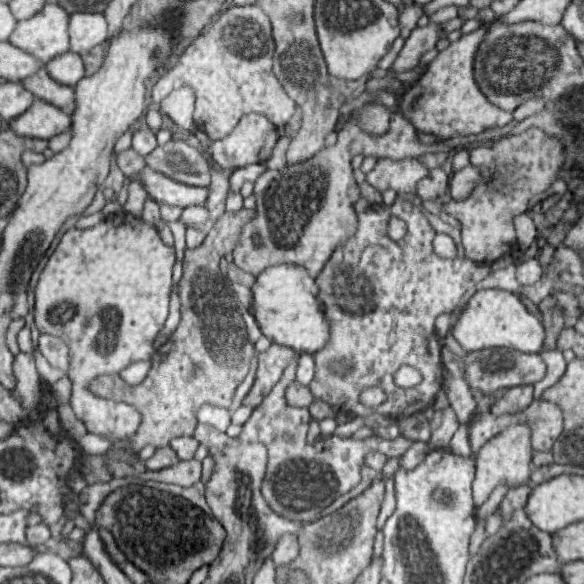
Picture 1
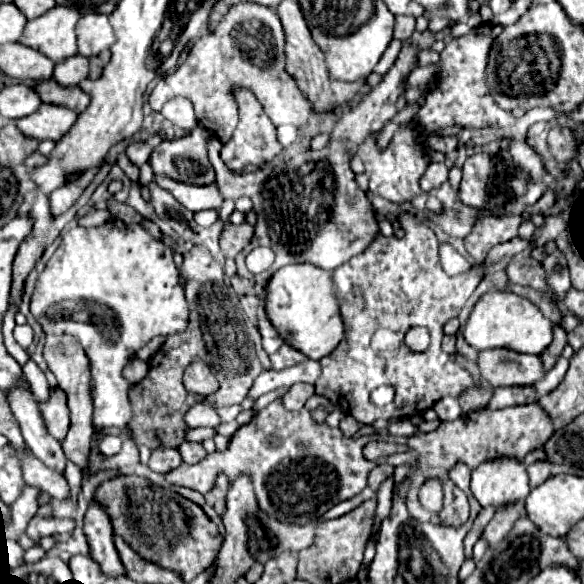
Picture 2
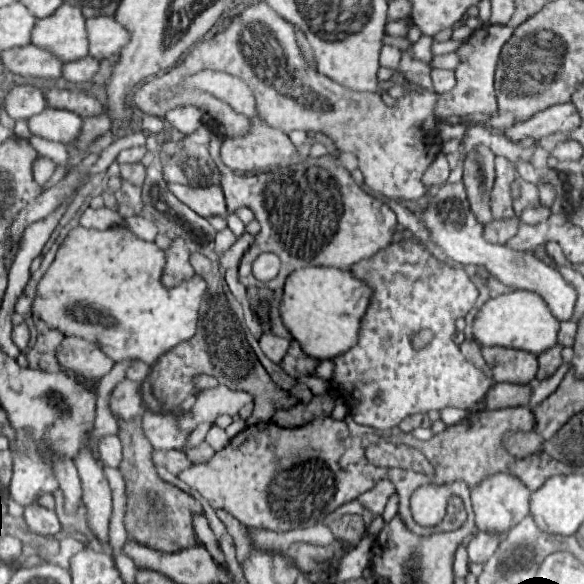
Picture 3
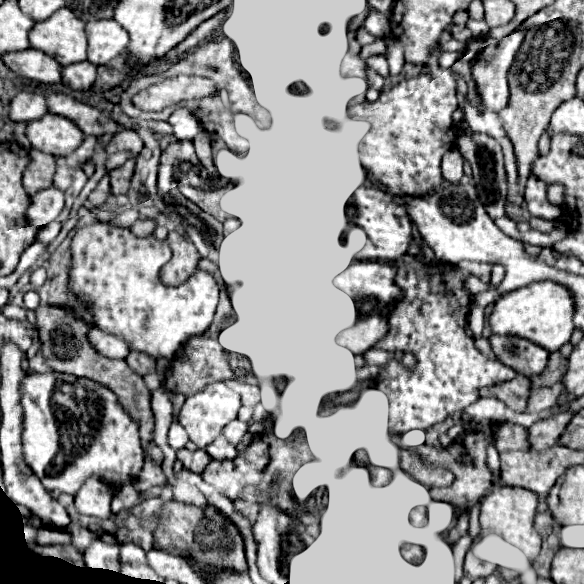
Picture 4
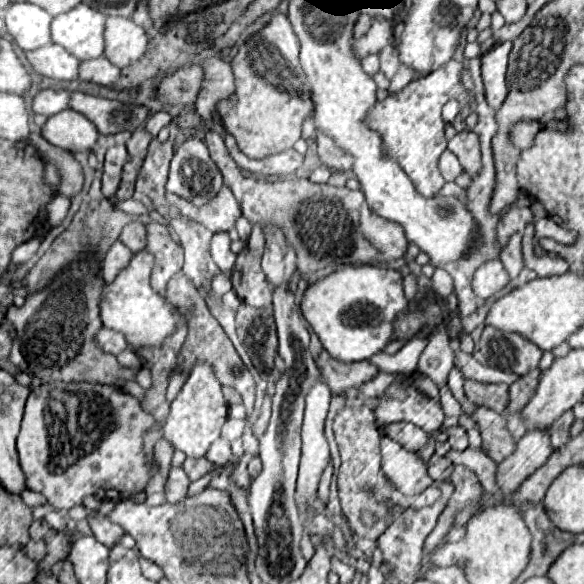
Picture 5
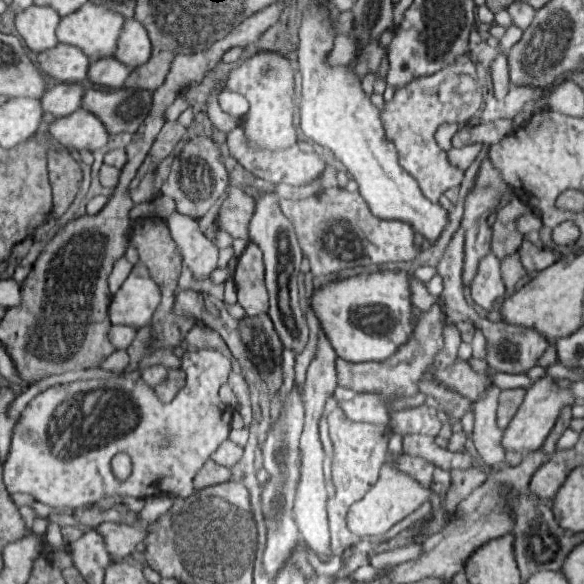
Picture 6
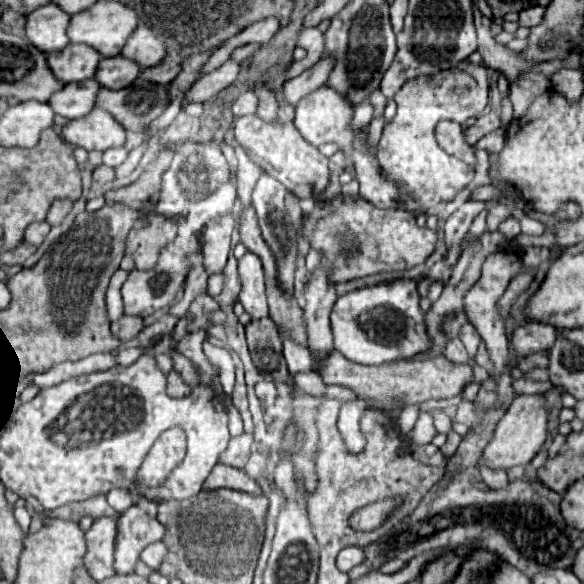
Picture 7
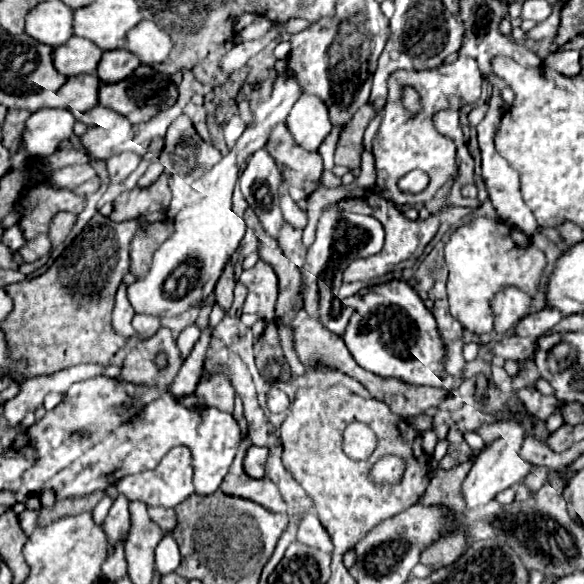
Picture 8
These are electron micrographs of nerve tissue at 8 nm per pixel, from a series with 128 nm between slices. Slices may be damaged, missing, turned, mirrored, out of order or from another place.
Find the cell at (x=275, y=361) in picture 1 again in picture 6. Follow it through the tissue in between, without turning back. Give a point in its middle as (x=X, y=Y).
(x=400, y=376)

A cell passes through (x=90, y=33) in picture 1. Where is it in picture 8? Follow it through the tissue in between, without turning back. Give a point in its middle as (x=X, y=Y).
(x=149, y=42)

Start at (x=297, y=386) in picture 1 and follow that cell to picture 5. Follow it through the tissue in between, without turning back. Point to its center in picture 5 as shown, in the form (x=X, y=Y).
(x=206, y=340)

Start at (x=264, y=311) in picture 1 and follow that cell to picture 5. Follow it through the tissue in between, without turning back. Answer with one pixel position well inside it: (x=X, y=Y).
(x=353, y=312)

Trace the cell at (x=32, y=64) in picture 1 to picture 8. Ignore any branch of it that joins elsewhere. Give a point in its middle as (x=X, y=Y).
(x=80, y=56)

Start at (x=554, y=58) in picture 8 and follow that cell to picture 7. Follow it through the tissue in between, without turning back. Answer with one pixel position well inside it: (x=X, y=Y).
(x=569, y=81)

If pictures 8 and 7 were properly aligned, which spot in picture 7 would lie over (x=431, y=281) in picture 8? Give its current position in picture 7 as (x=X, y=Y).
(x=439, y=287)

